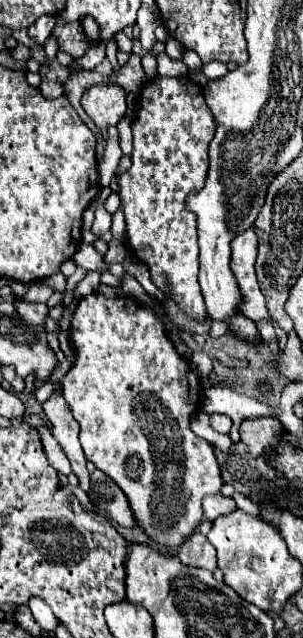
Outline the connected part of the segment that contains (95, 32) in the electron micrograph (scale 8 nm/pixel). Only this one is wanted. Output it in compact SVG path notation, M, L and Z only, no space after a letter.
M93 17L83 19L83 31L85 31L89 41L93 41L93 43L99 41L99 25L97 25L97 21Z

